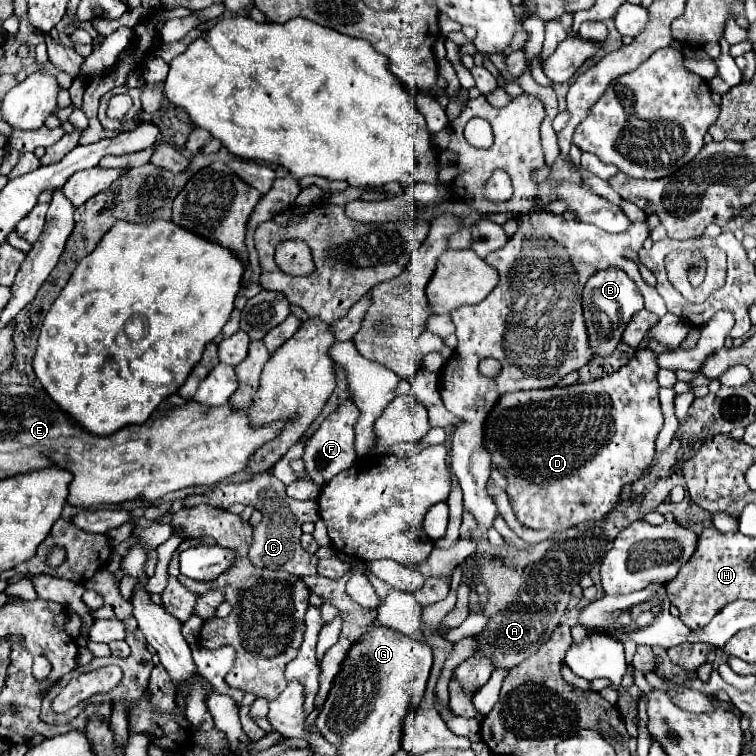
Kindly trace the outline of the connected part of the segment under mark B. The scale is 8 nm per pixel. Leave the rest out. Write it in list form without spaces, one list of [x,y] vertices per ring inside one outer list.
[[[607,268],[593,274],[593,278],[585,284],[583,290],[583,314],[589,330],[589,340],[595,356],[607,356],[615,352],[621,342],[621,332],[635,312],[643,308],[643,294],[637,288],[635,280],[631,280],[621,268]]]

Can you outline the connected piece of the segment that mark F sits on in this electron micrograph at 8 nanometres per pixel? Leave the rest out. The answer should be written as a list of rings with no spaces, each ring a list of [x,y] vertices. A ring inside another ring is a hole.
[[[345,400],[345,404],[341,408],[337,408],[333,414],[329,414],[323,420],[323,424],[315,430],[315,434],[307,440],[301,460],[305,462],[309,476],[319,486],[325,486],[333,476],[351,468],[353,462],[357,460],[357,454],[355,454],[355,422],[357,422],[357,418],[359,418],[359,408],[355,408],[355,404],[351,400]]]

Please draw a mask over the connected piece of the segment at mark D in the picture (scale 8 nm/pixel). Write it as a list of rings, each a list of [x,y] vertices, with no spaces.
[[[649,348],[637,350],[635,356],[631,358],[629,364],[621,366],[617,372],[607,374],[599,380],[593,382],[579,382],[579,384],[571,384],[571,386],[555,386],[549,390],[527,390],[527,392],[511,392],[511,394],[503,394],[497,404],[493,406],[493,410],[489,412],[487,420],[485,420],[485,440],[483,446],[491,452],[491,462],[497,466],[497,470],[507,478],[507,496],[513,508],[513,514],[517,516],[517,520],[527,526],[527,528],[535,528],[535,530],[553,530],[553,532],[563,532],[569,530],[571,526],[577,526],[579,522],[587,522],[587,520],[599,520],[603,516],[607,516],[619,498],[621,486],[623,484],[633,484],[635,480],[639,480],[643,476],[643,470],[651,464],[653,456],[655,456],[655,440],[657,434],[663,428],[663,414],[661,414],[661,406],[659,406],[659,384],[657,384],[657,362],[655,362],[655,352]]]

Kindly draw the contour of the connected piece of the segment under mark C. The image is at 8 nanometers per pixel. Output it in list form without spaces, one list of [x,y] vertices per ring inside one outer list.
[[[265,472],[247,482],[219,484],[201,496],[191,496],[189,504],[185,504],[185,506],[195,506],[195,504],[231,506],[235,502],[253,504],[263,514],[263,520],[253,528],[253,544],[249,548],[249,560],[253,566],[269,568],[269,570],[287,570],[295,576],[307,576],[307,574],[317,572],[317,556],[303,550],[303,546],[299,542],[301,524],[307,520],[319,520],[319,506],[315,500],[299,502],[299,500],[287,498],[285,484],[279,482],[273,474]]]

